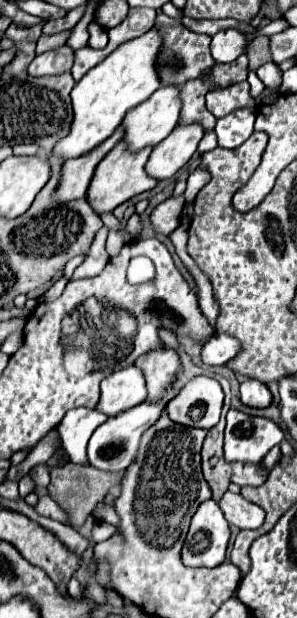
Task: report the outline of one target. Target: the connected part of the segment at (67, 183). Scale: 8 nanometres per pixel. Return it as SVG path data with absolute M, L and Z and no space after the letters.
M123 127L117 133L113 133L109 141L103 141L97 149L93 149L93 153L87 153L85 157L77 157L77 161L65 161L61 167L59 185L53 191L53 201L67 203L85 197L97 163L121 141L121 137L123 137Z

